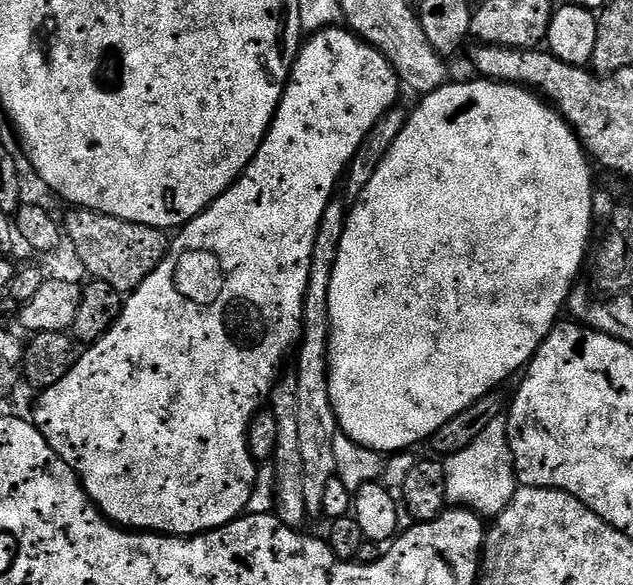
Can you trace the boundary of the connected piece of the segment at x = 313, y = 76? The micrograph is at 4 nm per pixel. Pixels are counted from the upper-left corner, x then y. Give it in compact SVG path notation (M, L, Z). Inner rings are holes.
M335 25L311 34L299 46L280 105L270 122L270 128L266 130L256 157L252 157L247 165L246 172L211 207L181 228L175 234L178 235L175 239L173 236L158 268L135 291L129 292L128 298L122 304L120 317L110 326L108 333L104 333L98 342L89 344L79 354L68 377L56 381L56 385L37 396L38 404L34 407L32 421L38 426L48 445L52 445L60 458L77 473L90 500L110 522L131 531L189 537L215 531L245 512L259 468L254 460L247 432L255 415L263 410L264 404L269 400L270 392L274 390L274 384L278 382L283 370L282 362L289 355L291 358L302 338L304 297L308 289L308 273L312 269L312 249L316 245L318 226L324 217L324 209L328 209L330 200L335 198L350 163L364 144L368 133L399 102L398 91L400 92L400 80L392 65L372 44L366 43L353 31L345 26Z

